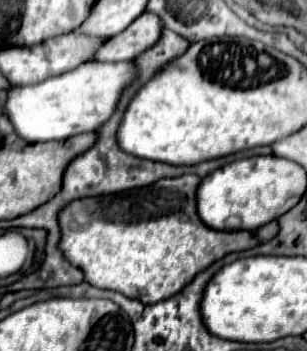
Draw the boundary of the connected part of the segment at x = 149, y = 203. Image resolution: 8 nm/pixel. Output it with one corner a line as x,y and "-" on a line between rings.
182,175
176,179
160,179
140,189
70,201
58,215
60,233
62,233
58,249
74,267
82,269
86,283
90,283
92,287
118,291
130,299
138,299
148,305
176,295
184,285
188,285
194,279
196,273
212,265
216,259
270,241
278,233
276,221
270,221
264,227
258,227
256,231
208,229
196,215
198,183
200,183
198,175

